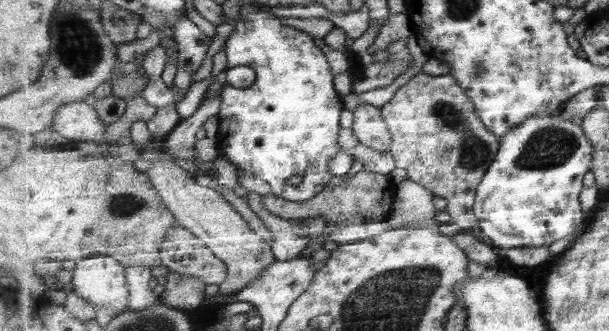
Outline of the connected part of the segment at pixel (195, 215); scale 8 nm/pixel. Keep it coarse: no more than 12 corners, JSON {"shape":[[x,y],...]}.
{"shape":[[175,161],[146,172],[179,225],[227,265],[233,295],[275,263],[270,242]]}

